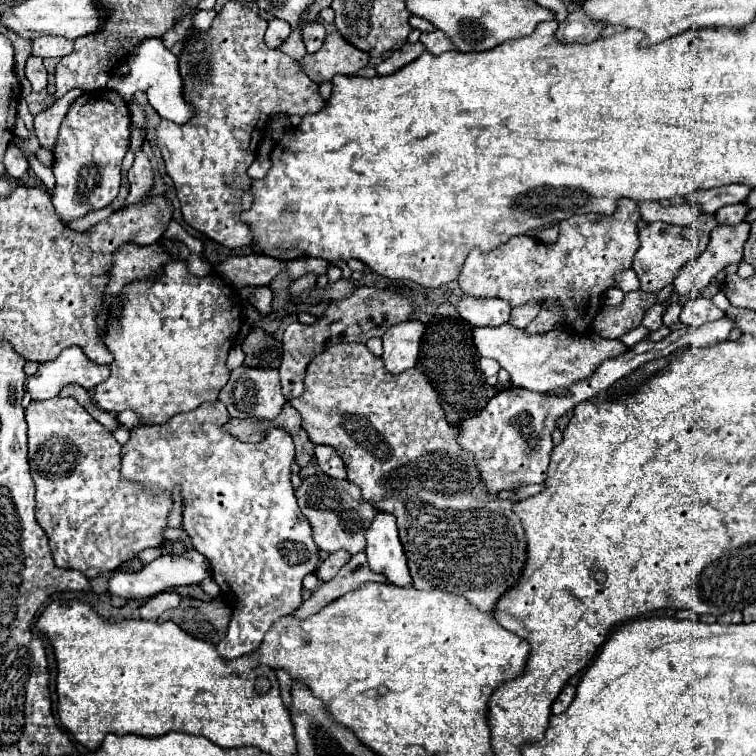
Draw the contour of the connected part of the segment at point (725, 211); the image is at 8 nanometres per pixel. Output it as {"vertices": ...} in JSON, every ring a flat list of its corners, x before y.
{"vertices":[[732,204,732,206,724,206,716,212,716,220,718,224,740,224,744,222,746,214,750,212,748,204]]}

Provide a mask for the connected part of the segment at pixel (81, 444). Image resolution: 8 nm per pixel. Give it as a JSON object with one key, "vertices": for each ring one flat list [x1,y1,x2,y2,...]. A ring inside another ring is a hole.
{"vertices":[[74,398,34,400,34,410,26,412,28,422,28,460,36,484,36,520,50,540,56,566,80,570,86,578,112,572,140,550,164,544,162,530,168,526,166,516,172,508,170,494,152,494,122,480,120,444,110,430,96,422]]}

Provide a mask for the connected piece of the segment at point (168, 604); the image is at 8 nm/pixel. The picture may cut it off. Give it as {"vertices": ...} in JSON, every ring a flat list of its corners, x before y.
{"vertices":[[160,592,154,598,150,598,142,608,140,608,140,616,144,620,156,620,160,614,164,614,166,610,174,610,180,606,180,596,176,592]]}

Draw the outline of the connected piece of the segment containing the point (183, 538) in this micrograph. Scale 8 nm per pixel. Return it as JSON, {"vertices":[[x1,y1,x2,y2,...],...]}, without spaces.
{"vertices":[[168,527,164,531,164,538,165,540,171,541,171,542,176,542,176,541,183,542,187,546,187,549,192,550,191,547,193,546,192,546,191,539,182,528]]}

